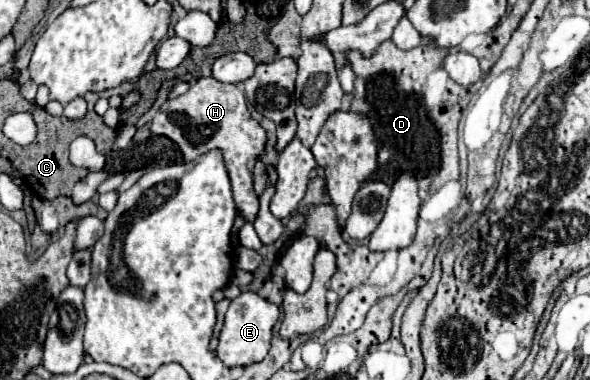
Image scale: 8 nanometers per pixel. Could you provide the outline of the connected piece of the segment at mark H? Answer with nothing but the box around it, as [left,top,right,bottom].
[150,77,268,223]

